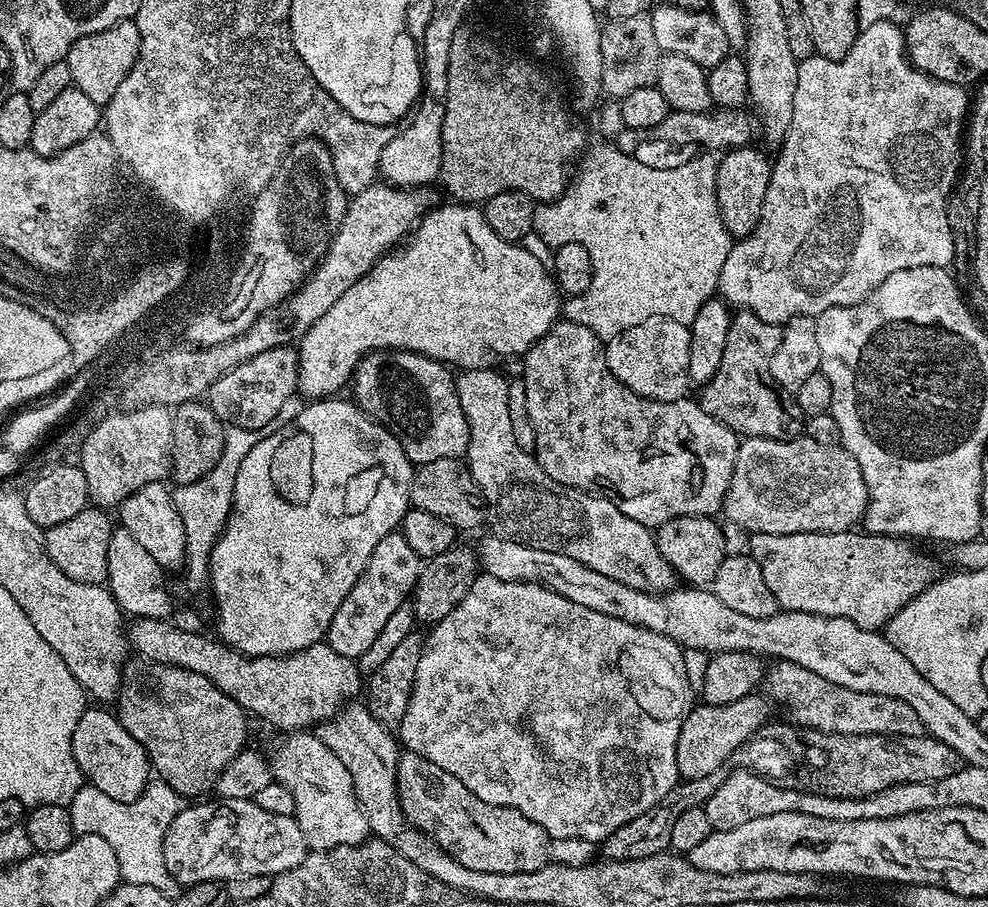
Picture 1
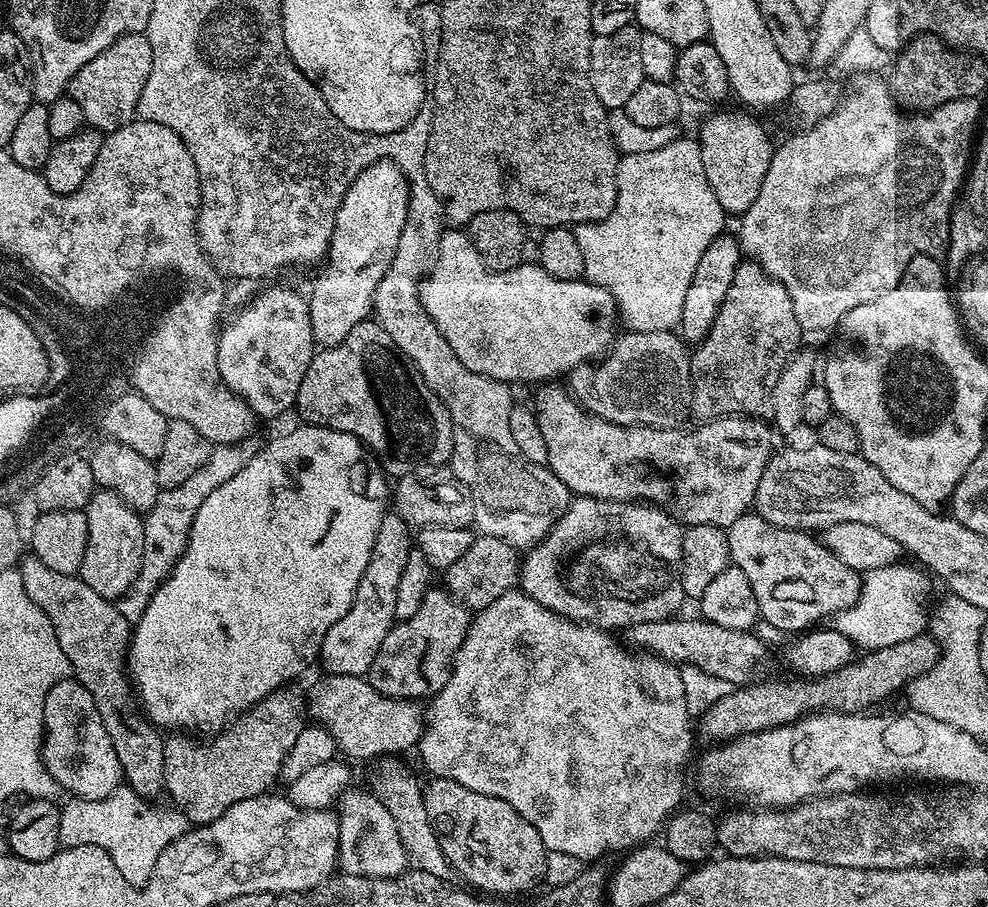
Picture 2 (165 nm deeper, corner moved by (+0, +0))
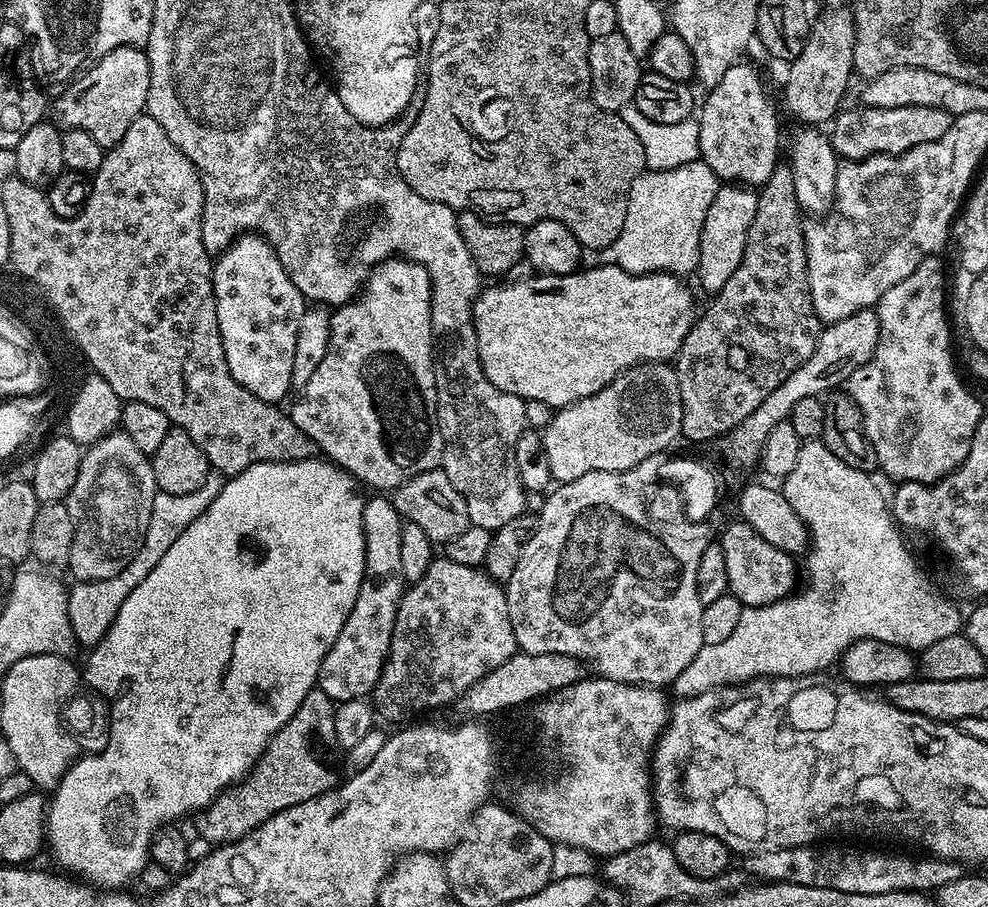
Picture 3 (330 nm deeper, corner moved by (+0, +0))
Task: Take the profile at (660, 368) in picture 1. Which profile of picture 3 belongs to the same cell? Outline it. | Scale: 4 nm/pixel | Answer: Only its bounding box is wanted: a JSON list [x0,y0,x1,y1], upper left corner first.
[542,362,682,482]

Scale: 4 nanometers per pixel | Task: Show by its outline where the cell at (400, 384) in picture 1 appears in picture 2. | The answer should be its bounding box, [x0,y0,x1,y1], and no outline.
[294,319,452,478]

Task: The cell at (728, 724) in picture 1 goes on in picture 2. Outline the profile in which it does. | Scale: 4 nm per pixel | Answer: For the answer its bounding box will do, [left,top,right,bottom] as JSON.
[698,635,940,742]

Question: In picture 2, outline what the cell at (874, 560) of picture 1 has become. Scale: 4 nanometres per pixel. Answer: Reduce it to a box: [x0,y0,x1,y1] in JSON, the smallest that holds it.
[727,514,862,634]

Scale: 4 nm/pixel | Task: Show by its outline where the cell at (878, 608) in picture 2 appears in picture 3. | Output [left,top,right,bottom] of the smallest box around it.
[674,439,962,697]

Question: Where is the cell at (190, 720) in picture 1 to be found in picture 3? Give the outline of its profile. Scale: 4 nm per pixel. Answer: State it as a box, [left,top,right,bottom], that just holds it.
[195,686,338,846]

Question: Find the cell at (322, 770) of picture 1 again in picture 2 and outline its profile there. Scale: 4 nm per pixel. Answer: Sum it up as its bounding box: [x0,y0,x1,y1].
[338,787,410,880]

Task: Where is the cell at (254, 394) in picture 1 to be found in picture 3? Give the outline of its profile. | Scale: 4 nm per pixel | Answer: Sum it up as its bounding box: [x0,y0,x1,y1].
[212,234,306,405]

